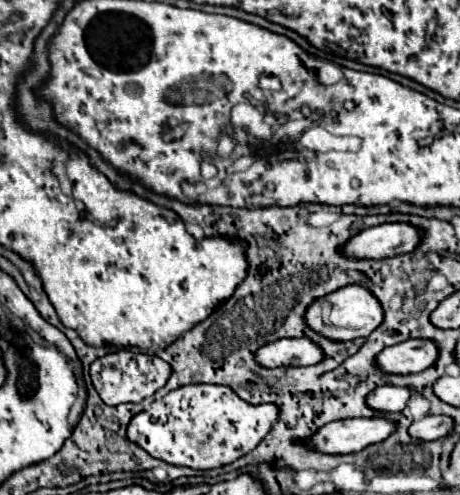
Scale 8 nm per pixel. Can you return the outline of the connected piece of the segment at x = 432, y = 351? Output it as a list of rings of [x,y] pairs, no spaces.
[[[407,340],[389,348],[383,348],[377,354],[377,368],[389,374],[415,374],[423,372],[437,360],[437,346],[431,340]]]

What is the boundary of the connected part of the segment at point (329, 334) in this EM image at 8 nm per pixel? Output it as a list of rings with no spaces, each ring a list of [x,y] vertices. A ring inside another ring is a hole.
[[[345,286],[337,292],[331,292],[329,296],[317,298],[309,308],[305,310],[305,324],[309,324],[311,330],[317,334],[335,340],[335,342],[347,342],[355,338],[369,336],[379,324],[383,322],[383,308],[379,306],[377,298],[363,286]]]

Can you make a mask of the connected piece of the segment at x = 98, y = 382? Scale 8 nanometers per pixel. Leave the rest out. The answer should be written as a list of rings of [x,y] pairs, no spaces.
[[[119,350],[115,354],[97,358],[91,364],[91,382],[95,390],[99,392],[101,400],[109,406],[119,406],[125,402],[141,402],[147,396],[153,396],[155,390],[159,390],[167,378],[171,376],[171,366],[161,360],[159,356],[149,356],[141,352],[131,352],[131,350]]]

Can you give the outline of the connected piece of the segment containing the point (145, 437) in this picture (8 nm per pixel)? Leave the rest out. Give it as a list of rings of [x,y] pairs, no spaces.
[[[187,384],[135,414],[127,426],[127,438],[167,464],[211,470],[251,452],[269,434],[277,416],[277,406],[251,406],[227,386]]]

